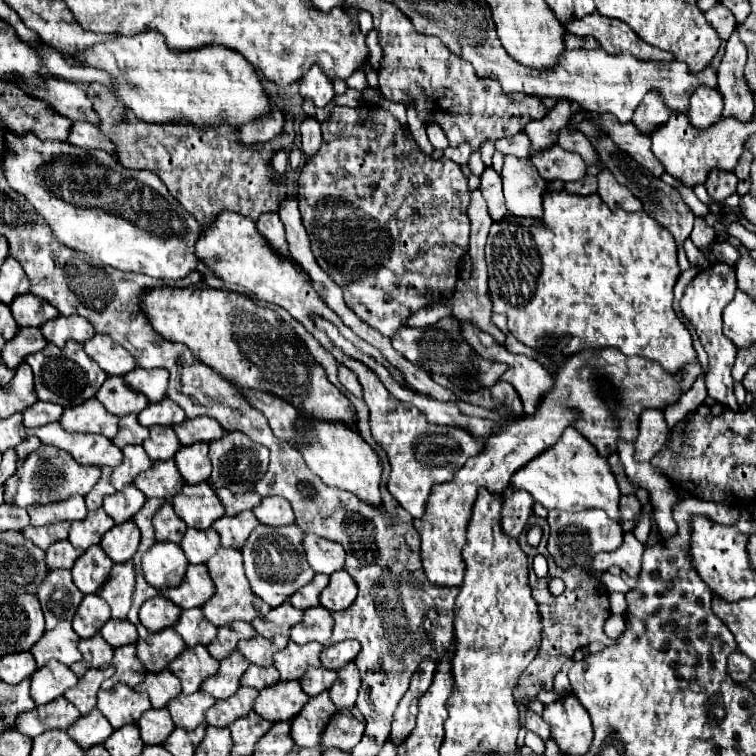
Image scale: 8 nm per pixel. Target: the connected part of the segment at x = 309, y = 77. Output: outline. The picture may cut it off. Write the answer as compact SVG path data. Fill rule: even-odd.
M313 65L313 69L309 69L309 73L305 73L305 77L301 77L299 83L301 95L305 99L311 99L317 107L325 107L335 95L333 83L321 73L321 69L317 69L317 65Z

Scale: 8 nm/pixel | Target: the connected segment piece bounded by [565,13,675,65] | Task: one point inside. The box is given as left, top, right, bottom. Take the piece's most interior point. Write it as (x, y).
(614, 36)

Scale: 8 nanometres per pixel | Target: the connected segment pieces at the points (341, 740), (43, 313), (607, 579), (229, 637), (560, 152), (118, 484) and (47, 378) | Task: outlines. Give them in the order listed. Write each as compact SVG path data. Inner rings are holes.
M341 711L325 727L323 737L321 737L321 745L327 749L335 747L341 751L351 751L361 741L363 731L365 731L365 719L363 717L353 717L353 715L347 715Z
M33 293L15 297L11 303L11 311L17 325L21 327L41 327L45 321L51 321L59 315L59 311L53 305L49 305L45 299L35 297Z
M603 573L601 581L605 583L605 587L607 587L609 591L619 591L619 593L625 593L625 591L629 589L629 585L627 585L621 577L615 577L615 575L611 575L611 573Z
M233 621L229 625L219 627L217 639L207 647L207 651L217 661L221 661L221 659L229 657L229 653L235 651L235 647L237 647L239 641L249 639L249 637L255 637L255 629L249 623L245 623L245 621Z
M553 145L553 149L545 149L545 153L537 153L537 157L529 159L545 181L577 181L585 175L587 167L583 159L577 157L577 153L569 153L559 145Z
M127 445L123 449L123 463L113 469L115 489L121 489L121 487L133 483L135 477L139 473L143 473L145 469L151 469L151 465L153 465L153 461L145 453L145 449L141 449L141 445Z
M69 341L63 349L59 349L57 345L47 345L43 351L31 353L29 357L25 357L25 361L31 365L35 375L37 397L41 401L57 403L63 407L81 405L87 399L95 397L97 389L107 379L107 373L83 351L83 345L77 341Z

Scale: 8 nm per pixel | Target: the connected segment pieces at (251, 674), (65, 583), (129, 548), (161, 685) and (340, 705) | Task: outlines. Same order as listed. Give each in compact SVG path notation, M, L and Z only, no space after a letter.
M249 665L249 669L241 677L243 687L253 687L257 691L275 685L279 681L275 667L261 667L261 665Z
M55 569L55 571L49 571L45 581L41 583L37 597L45 613L47 629L53 629L59 621L73 619L83 599L83 593L77 589L77 585L73 585L71 571Z
M133 521L115 525L113 529L109 529L109 533L103 535L101 547L115 563L131 561L133 555L137 553L137 547L139 547L137 525L133 525Z
M169 669L161 671L161 673L147 673L147 679L141 685L137 685L135 689L149 695L153 709L163 709L173 697L177 697L181 693L181 685L179 685L177 677L173 677L173 673L169 673Z
M355 663L351 665L345 665L337 671L337 681L335 685L329 689L331 693L331 699L333 703L337 705L337 709L347 709L347 707L353 707L355 701L357 701L357 693L359 693L359 687L361 687L361 679L359 679L359 673L355 669Z

